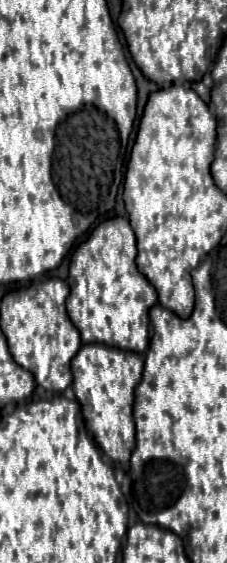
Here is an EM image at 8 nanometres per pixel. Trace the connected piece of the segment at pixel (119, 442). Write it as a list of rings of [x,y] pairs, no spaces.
[[[87,343],[71,359],[73,391],[81,403],[81,413],[87,421],[87,427],[91,429],[103,453],[121,463],[123,469],[127,469],[131,451],[135,447],[133,391],[141,381],[143,359],[143,353],[117,349],[103,343]]]

